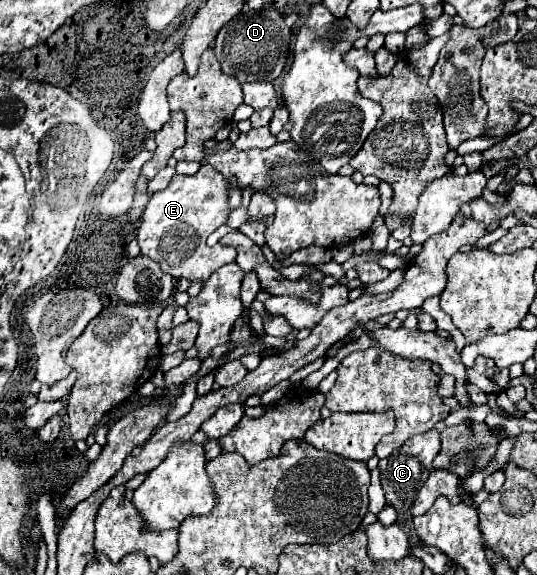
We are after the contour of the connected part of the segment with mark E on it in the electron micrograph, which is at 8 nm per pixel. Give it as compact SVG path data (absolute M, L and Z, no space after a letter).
M203 163L201 169L191 177L175 175L167 189L151 195L143 211L143 221L137 229L141 255L155 259L161 269L175 279L207 281L211 273L215 273L221 265L231 263L237 255L235 247L207 247L205 243L205 239L217 227L227 223L229 213L229 183L209 163Z

